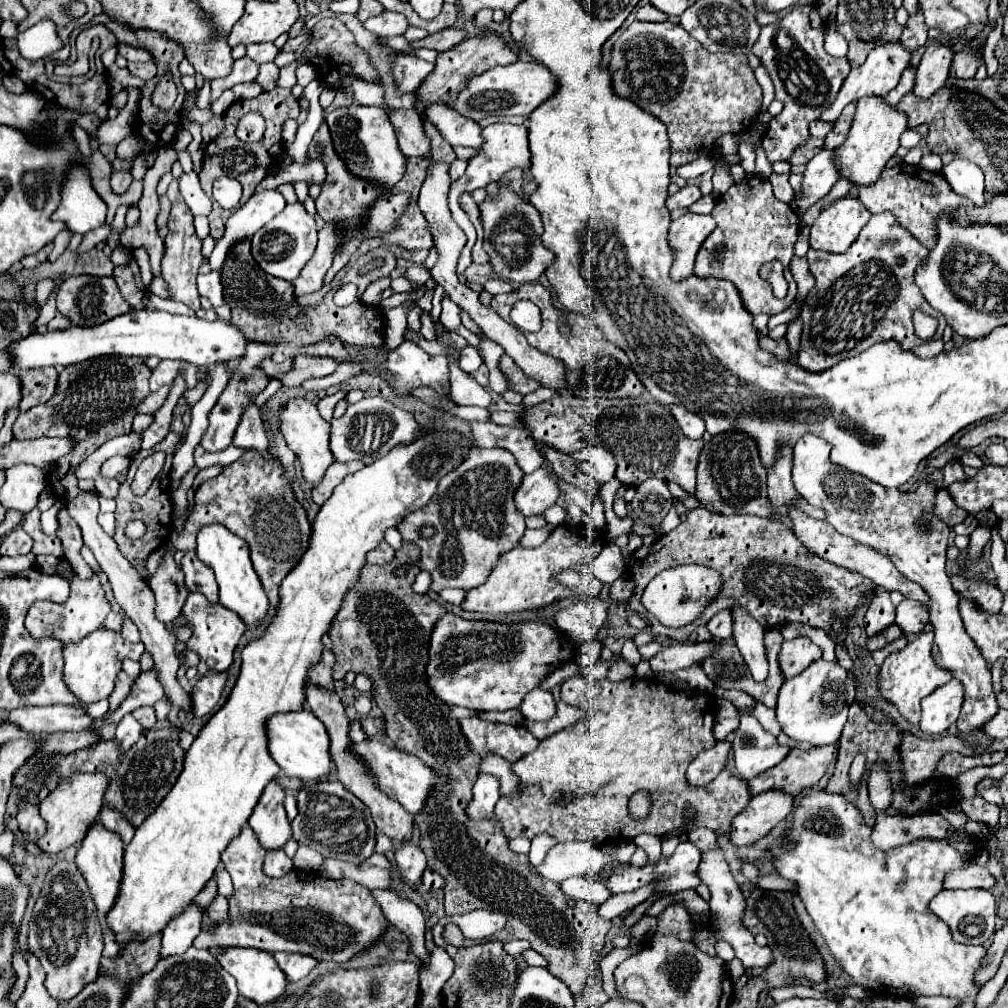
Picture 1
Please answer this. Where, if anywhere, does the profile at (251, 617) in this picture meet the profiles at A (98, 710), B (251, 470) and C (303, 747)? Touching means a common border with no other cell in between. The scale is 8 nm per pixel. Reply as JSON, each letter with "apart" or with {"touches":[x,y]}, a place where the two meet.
{"A":"apart","B":{"touches":[247,546]},"C":"apart"}

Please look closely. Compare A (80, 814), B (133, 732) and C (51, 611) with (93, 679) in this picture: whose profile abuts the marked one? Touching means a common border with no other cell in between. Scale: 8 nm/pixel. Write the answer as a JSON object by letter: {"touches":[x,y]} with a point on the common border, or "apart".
{"A":"apart","B":"apart","C":{"touches":[83,637]}}

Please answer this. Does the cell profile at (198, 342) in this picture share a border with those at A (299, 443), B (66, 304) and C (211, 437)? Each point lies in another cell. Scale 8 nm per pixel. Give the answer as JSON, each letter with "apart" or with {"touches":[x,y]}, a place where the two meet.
{"A":"apart","B":{"touches":[102,322]},"C":{"touches":[244,354]}}

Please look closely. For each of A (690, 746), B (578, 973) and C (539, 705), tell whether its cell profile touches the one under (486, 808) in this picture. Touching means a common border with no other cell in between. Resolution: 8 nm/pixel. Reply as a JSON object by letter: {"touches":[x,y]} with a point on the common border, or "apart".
{"A":{"touches":[495,805]},"B":{"touches":[471,801]},"C":"apart"}

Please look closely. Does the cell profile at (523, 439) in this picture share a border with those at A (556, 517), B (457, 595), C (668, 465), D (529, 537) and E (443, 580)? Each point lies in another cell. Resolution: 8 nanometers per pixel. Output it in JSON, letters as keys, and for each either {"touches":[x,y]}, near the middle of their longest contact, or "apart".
{"A":"apart","B":"apart","C":{"touches":[530,433]},"D":"apart","E":{"touches":[506,451]}}

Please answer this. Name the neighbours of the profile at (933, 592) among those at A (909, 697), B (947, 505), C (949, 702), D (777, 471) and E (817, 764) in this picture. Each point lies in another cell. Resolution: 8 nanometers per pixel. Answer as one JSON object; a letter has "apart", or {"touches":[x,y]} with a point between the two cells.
{"A":{"touches":[934,660]},"B":{"touches":[937,515]},"C":{"touches":[963,697]},"D":{"touches":[798,492]},"E":"apart"}

